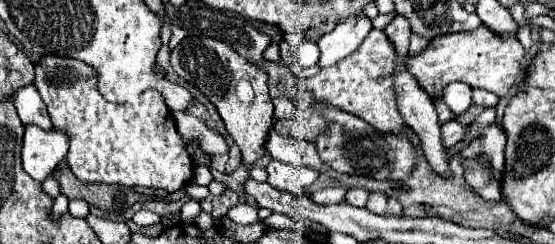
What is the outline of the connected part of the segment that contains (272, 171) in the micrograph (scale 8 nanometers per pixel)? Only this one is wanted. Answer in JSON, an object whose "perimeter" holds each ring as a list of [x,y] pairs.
{"perimeter":[[[275,159],[267,165],[267,173],[269,185],[273,185],[275,189],[289,191],[293,195],[305,195],[305,189],[319,177],[319,171],[313,167],[285,165]]]}

